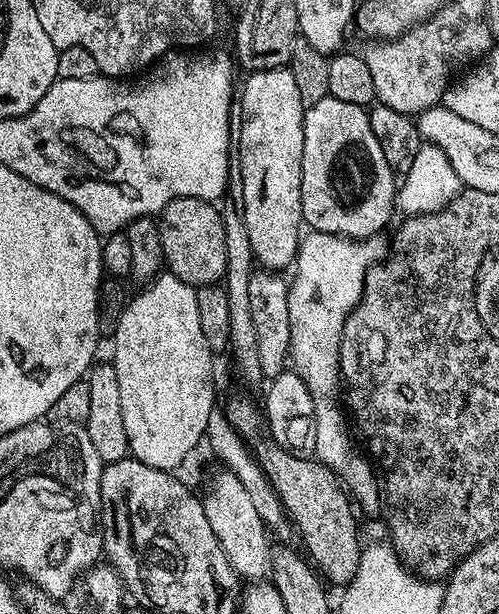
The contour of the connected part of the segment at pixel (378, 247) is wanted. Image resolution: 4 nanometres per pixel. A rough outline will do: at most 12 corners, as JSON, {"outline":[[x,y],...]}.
{"outline":[[309,231],[288,286],[290,364],[315,459],[368,512],[377,469],[348,437],[340,335],[380,236]]}

